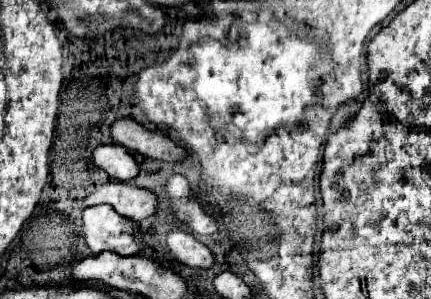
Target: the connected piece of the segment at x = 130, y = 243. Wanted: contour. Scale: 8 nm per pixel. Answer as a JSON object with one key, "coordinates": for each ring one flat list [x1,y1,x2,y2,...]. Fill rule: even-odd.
{"coordinates":[[90,206,82,212,82,230,92,254,110,250,120,256,134,256,140,250,138,224,120,216,112,206]]}

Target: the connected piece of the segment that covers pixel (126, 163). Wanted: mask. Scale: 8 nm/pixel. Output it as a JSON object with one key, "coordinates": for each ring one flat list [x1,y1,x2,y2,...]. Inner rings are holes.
{"coordinates":[[108,144,108,146,98,146,92,152,92,162,108,172,110,178,126,182,132,180,138,174,138,164,132,158,132,154,118,144]]}

